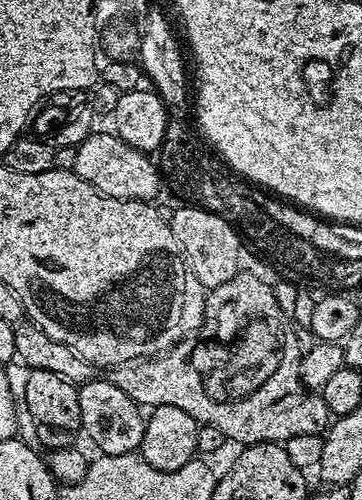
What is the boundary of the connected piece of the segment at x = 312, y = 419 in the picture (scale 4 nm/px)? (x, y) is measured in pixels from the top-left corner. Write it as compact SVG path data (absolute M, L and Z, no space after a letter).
M239 272L235 278L228 280L224 284L213 287L206 295L206 317L202 319L201 326L196 331L196 336L187 336L181 342L170 347L163 354L155 354L152 358L139 358L137 362L125 362L119 366L109 367L108 380L116 384L119 395L131 398L134 402L139 402L145 408L155 406L171 406L181 408L183 412L188 412L203 426L220 428L224 436L232 441L240 441L245 447L254 446L258 442L276 442L285 444L292 436L308 436L309 434L325 435L330 428L332 415L328 404L324 404L321 393L311 392L303 385L301 378L301 362L304 353L304 346L298 343L298 334L294 331L294 326L290 323L291 315L280 308L280 304L274 295L273 285L262 278L257 278L254 274Z

